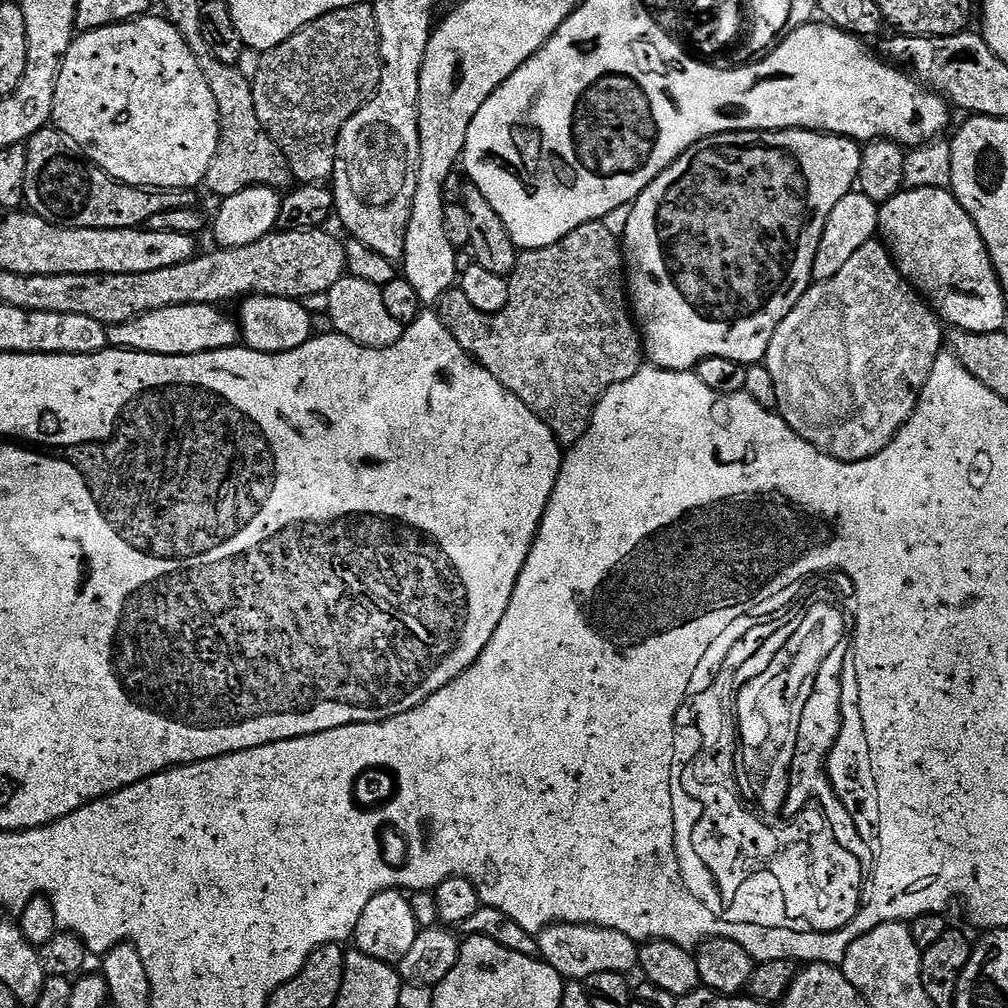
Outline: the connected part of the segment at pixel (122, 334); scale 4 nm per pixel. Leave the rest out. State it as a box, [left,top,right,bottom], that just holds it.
[109,304,241,356]

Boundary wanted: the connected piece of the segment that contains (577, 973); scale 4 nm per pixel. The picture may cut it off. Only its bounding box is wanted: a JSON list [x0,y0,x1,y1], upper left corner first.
[538,924,640,982]

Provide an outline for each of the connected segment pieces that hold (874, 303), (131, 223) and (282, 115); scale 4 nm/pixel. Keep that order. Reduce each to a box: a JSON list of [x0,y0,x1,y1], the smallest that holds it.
[[766,238,946,462],[24,126,193,228],[252,2,383,185]]

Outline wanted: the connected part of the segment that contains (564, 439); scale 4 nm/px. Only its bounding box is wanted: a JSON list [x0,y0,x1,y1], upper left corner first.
[438,222,642,446]

